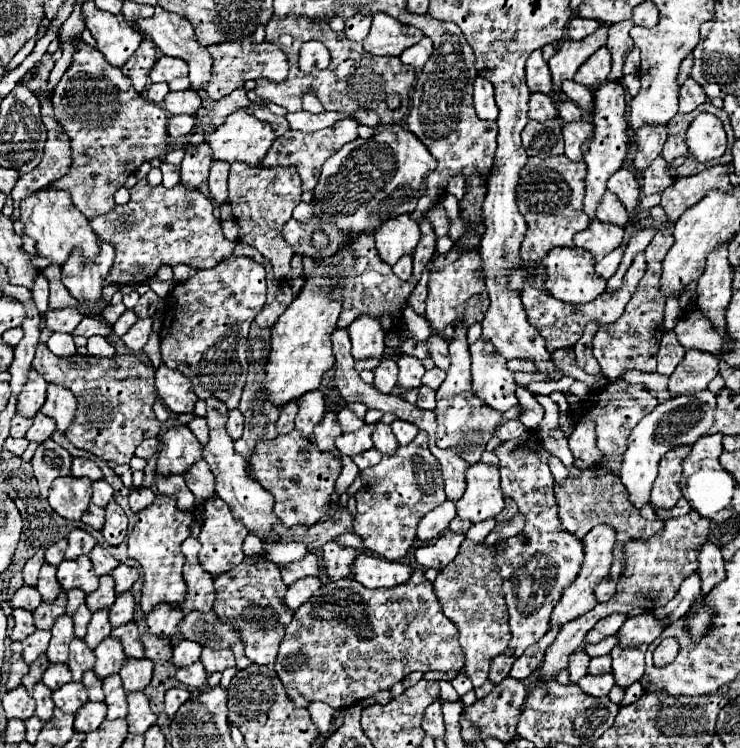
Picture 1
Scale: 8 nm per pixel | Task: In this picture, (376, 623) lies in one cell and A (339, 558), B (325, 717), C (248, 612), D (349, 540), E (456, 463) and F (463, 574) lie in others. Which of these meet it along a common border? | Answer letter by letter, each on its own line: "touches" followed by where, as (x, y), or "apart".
A: touches (341, 578)
B: touches (323, 702)
C: touches (283, 639)
D: apart
E: apart
F: touches (453, 624)

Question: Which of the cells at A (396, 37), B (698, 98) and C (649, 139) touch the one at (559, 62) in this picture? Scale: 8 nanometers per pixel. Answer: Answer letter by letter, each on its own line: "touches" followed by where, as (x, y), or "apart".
A: apart
B: apart
C: apart

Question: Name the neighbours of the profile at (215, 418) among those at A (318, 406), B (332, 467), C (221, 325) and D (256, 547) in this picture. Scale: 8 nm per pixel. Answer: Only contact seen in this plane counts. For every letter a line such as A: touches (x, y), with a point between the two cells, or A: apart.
A: apart
B: touches (263, 488)
C: touches (219, 400)
D: touches (255, 534)

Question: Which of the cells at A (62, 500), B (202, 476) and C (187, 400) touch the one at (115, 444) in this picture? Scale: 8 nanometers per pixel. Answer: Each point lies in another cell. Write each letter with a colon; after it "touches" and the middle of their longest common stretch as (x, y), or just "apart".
A: apart
B: apart
C: touches (154, 385)

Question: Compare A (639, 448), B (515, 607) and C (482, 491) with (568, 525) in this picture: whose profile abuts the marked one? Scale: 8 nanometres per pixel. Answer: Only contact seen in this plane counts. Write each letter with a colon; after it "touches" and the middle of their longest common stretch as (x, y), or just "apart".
A: touches (627, 493)
B: touches (559, 517)
C: apart

